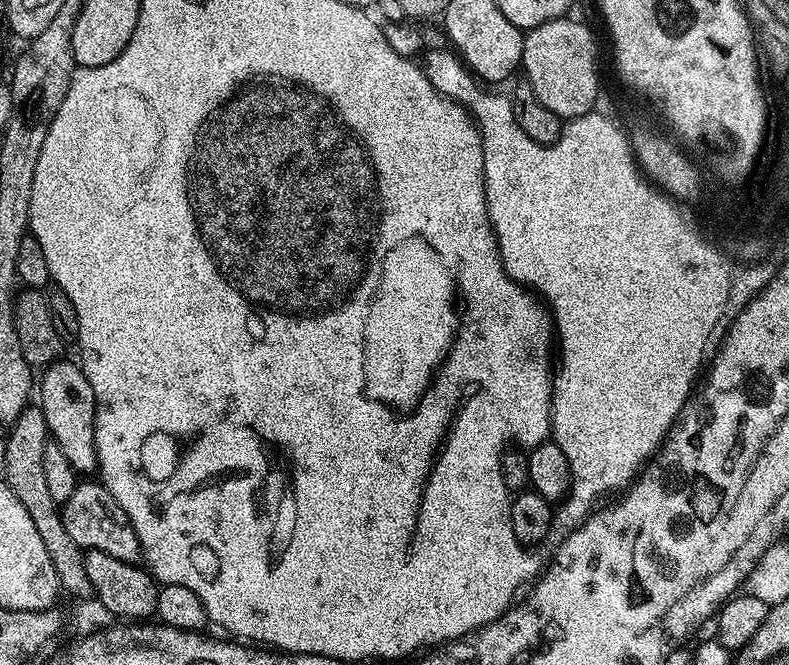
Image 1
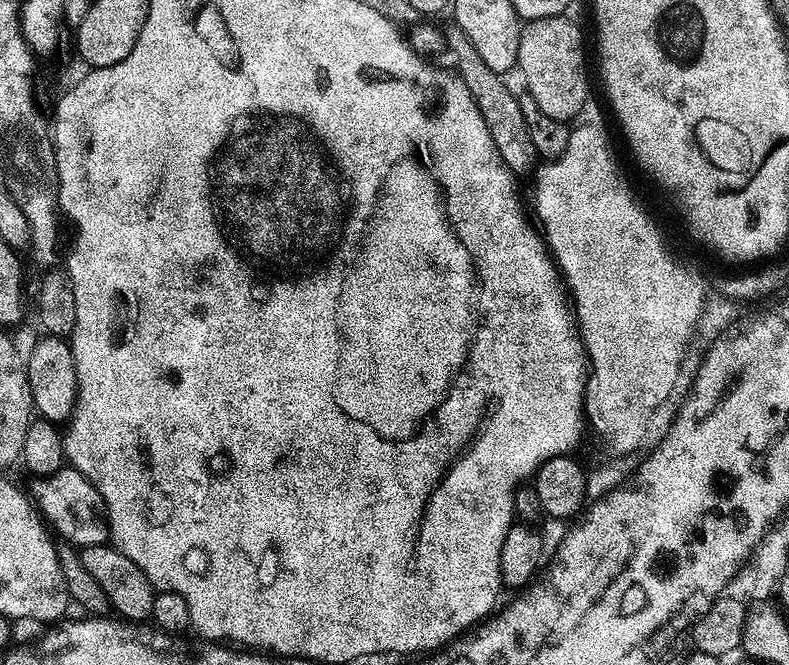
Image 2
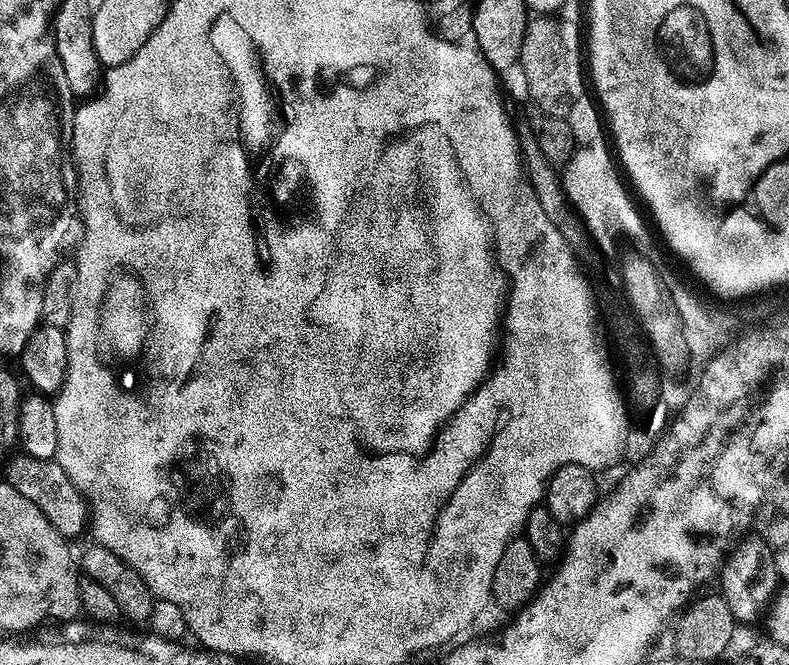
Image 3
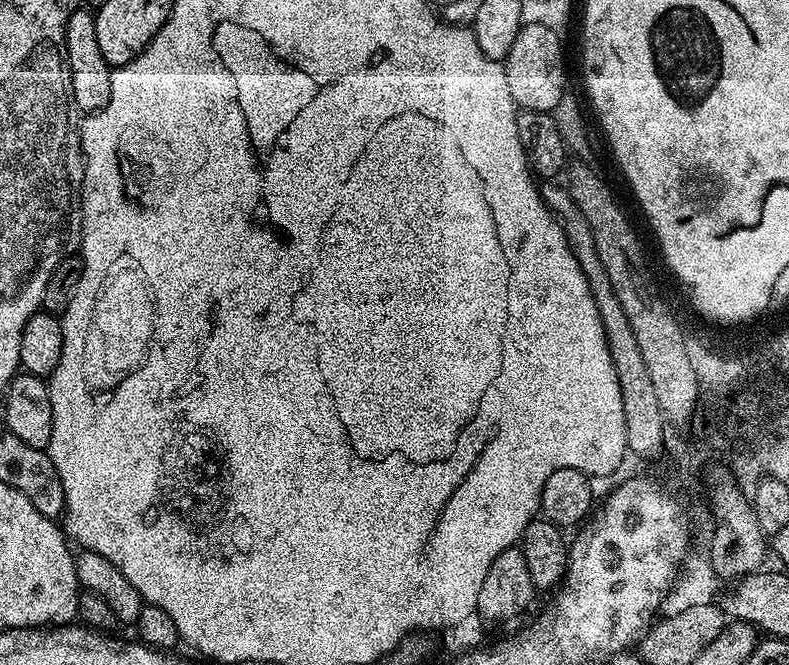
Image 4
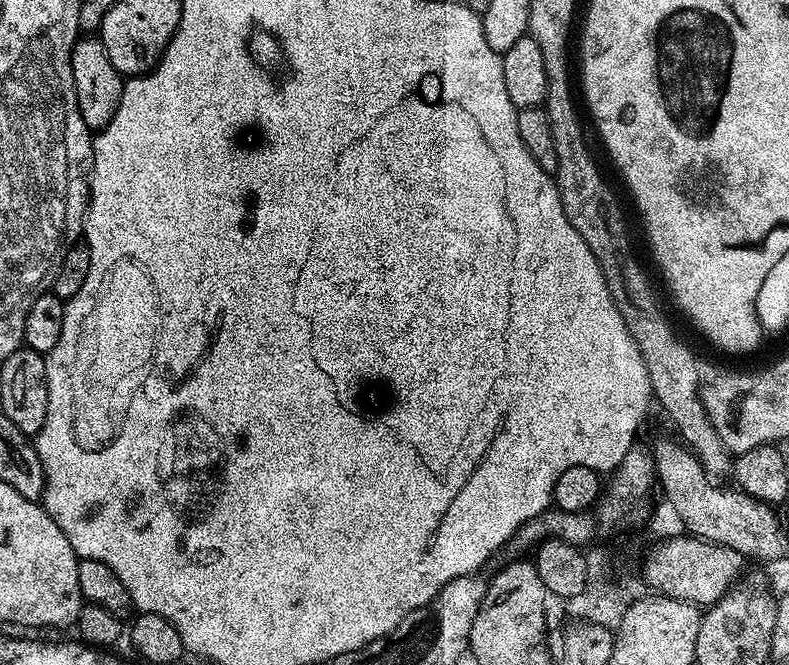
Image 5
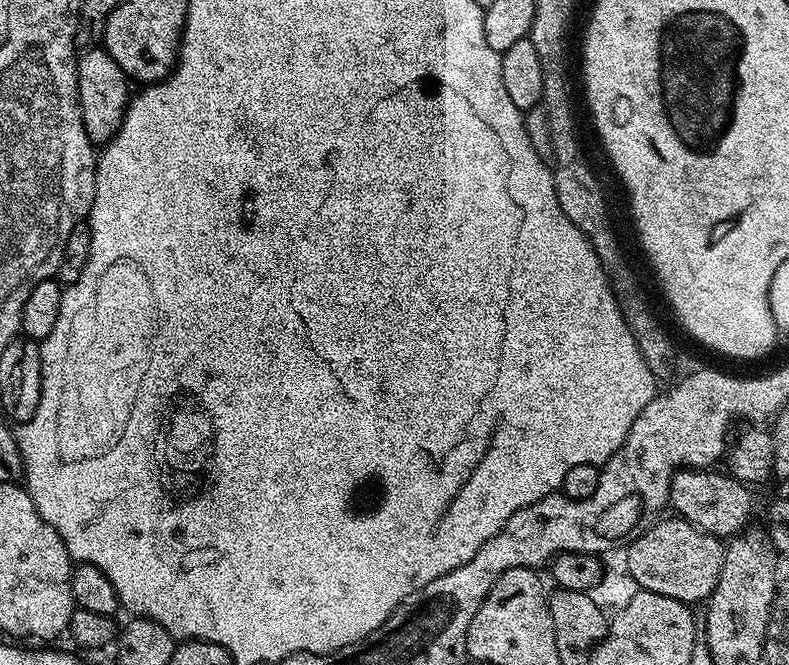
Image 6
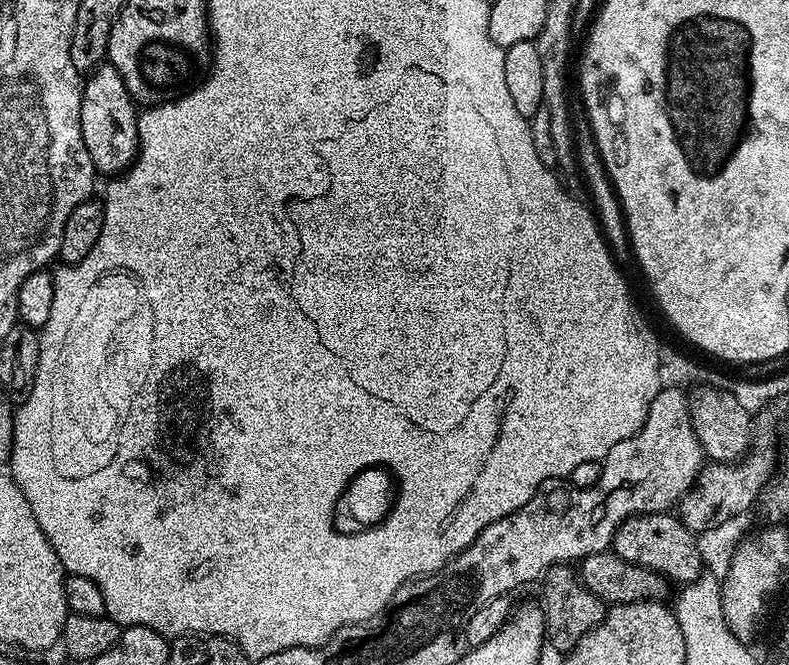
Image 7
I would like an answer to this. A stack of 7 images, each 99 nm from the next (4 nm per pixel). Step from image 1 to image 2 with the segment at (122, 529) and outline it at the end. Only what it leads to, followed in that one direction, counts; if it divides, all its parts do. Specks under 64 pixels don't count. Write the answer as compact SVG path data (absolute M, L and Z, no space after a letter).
M65 466L52 476L37 479L35 483L35 503L61 541L80 548L109 543L108 508L104 505L102 494L98 494L96 487L77 468Z

